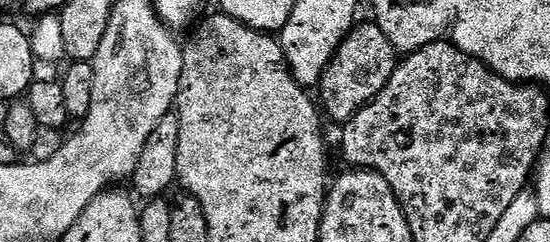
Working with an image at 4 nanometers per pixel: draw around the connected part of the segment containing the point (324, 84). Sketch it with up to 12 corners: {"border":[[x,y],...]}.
{"border":[[356,24],[321,78],[324,114],[347,123],[384,91],[398,51]]}

